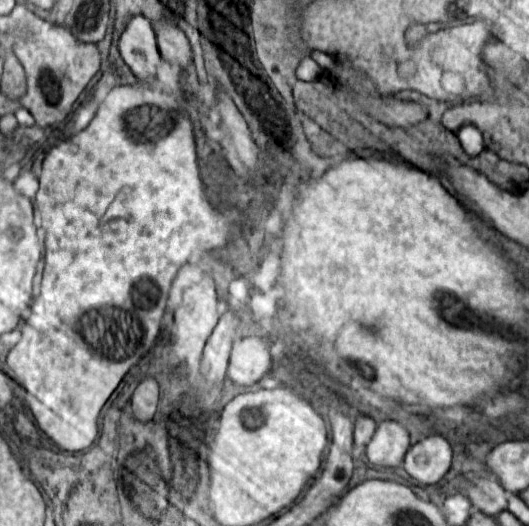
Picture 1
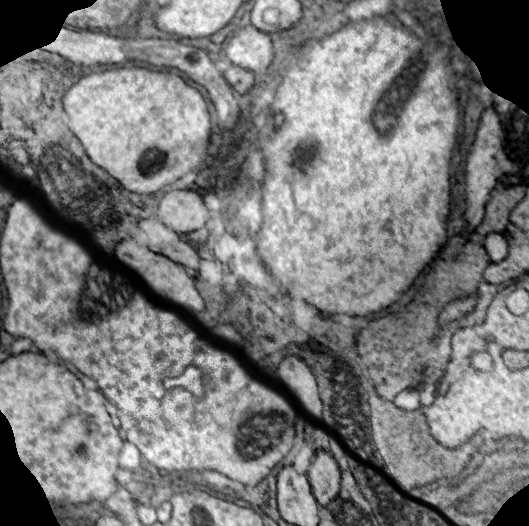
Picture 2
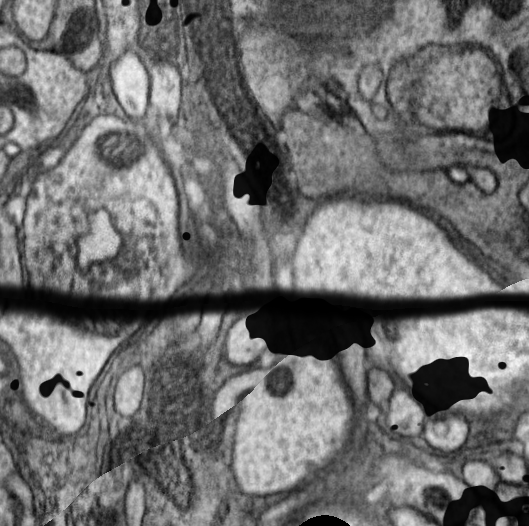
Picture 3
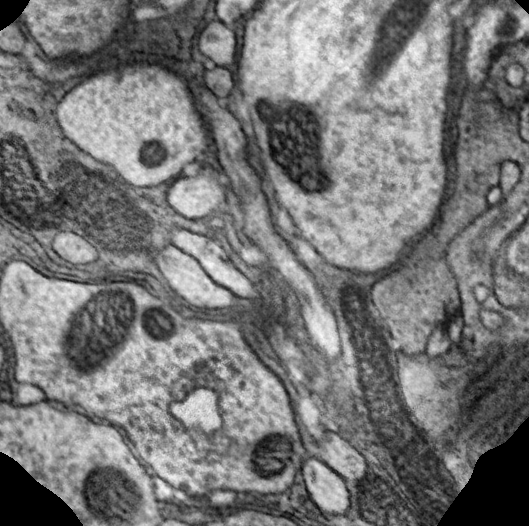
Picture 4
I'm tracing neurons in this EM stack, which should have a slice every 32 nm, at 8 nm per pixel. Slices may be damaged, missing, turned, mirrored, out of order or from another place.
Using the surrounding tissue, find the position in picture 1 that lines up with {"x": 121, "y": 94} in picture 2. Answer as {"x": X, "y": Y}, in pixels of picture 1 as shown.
{"x": 267, "y": 489}

